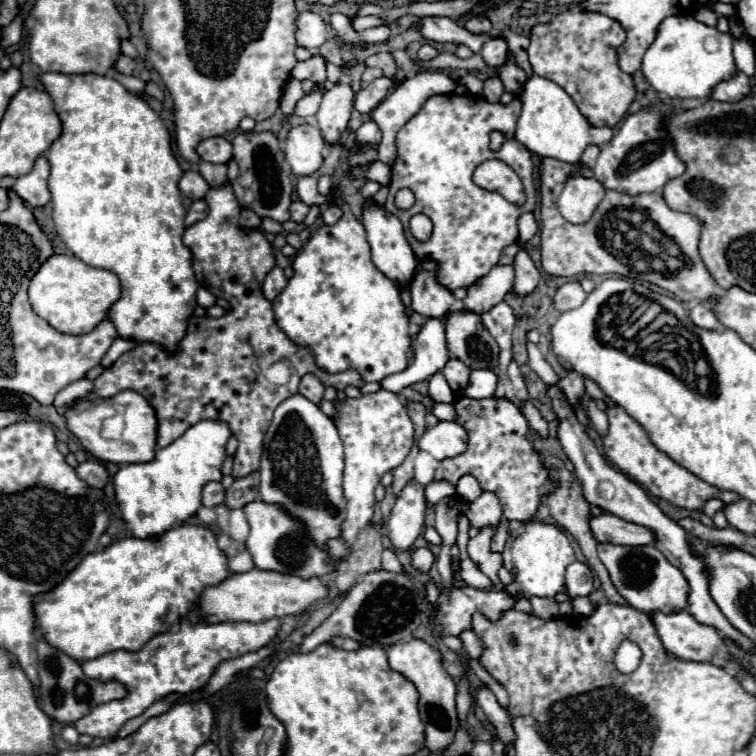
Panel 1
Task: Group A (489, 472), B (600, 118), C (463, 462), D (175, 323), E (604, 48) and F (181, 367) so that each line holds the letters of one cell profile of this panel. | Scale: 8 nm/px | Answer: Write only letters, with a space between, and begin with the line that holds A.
A C
B E
D
F

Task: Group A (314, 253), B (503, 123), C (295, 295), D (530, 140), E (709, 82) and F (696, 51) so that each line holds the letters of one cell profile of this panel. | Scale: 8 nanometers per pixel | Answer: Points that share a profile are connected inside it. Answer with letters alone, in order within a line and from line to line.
A C
B
D
E F

